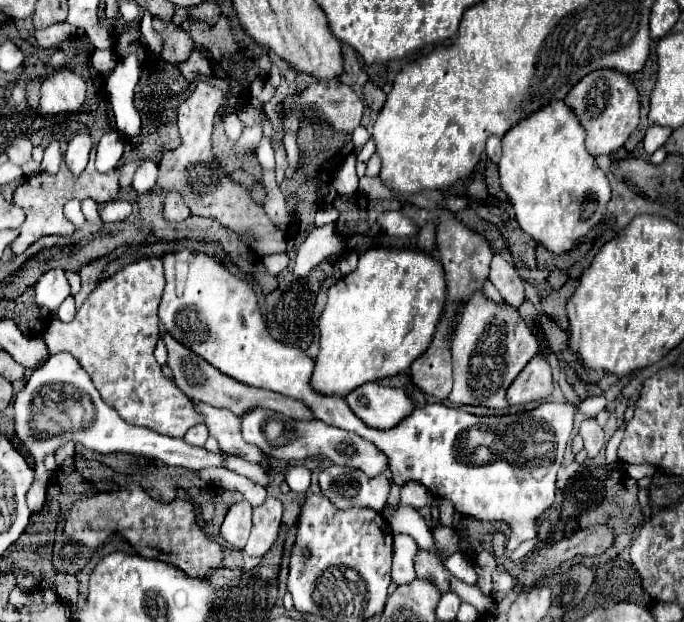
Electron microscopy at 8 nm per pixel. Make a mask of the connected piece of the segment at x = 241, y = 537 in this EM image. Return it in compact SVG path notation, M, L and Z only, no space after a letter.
M240 500L230 506L224 522L222 522L222 538L232 546L242 550L248 534L250 534L250 520L252 520L252 506L248 500Z

